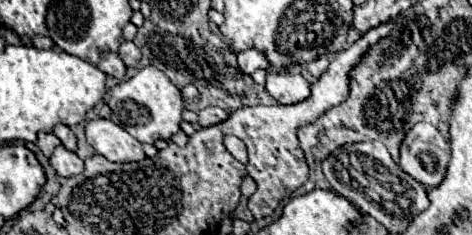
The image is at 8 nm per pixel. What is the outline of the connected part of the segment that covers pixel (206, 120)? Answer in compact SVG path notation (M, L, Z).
M206 107L206 109L202 109L198 113L198 117L200 117L198 121L200 121L202 127L210 127L210 125L222 123L228 117L228 113L224 109L220 109L220 107Z

